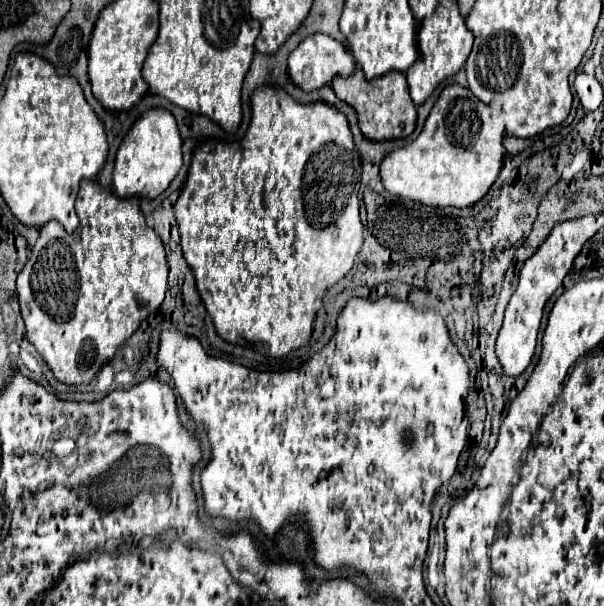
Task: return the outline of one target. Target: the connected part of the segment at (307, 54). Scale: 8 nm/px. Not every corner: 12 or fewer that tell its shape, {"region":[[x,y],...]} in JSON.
{"region":[[306,37],[288,57],[290,79],[304,91],[354,71],[344,43]]}

